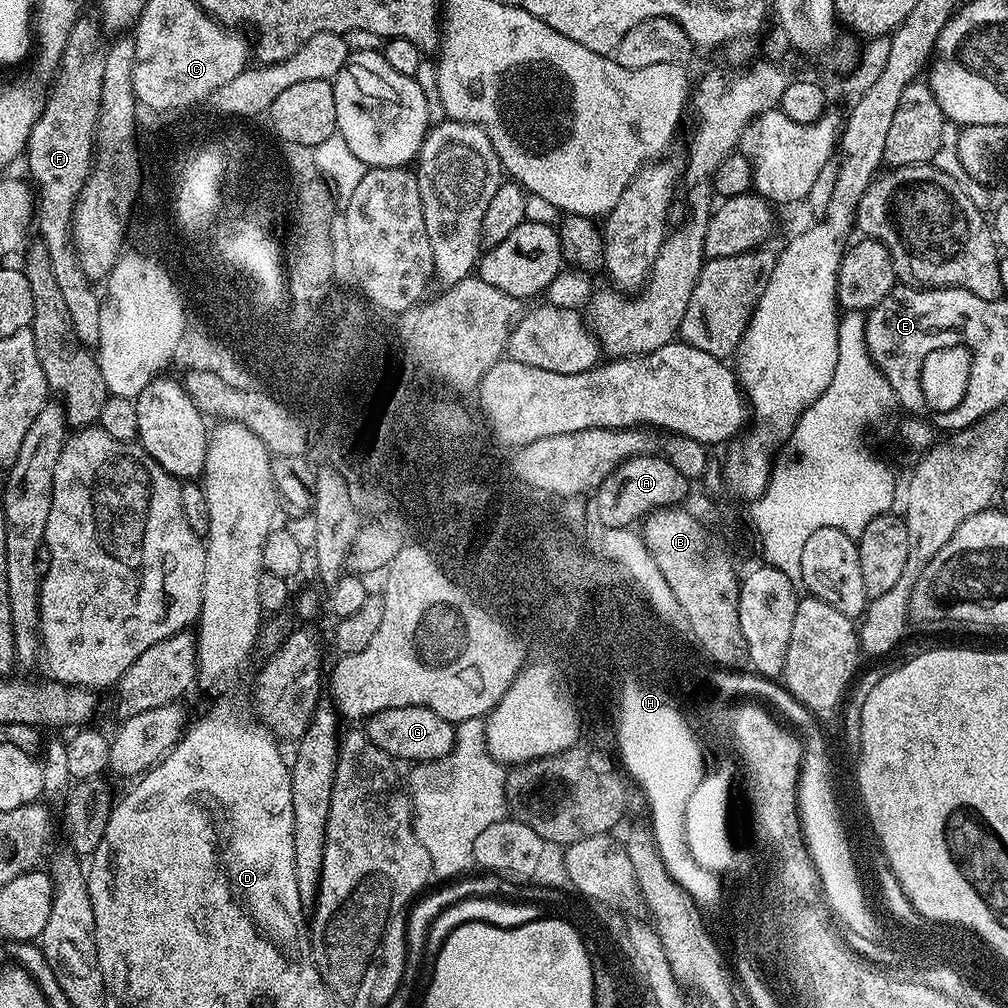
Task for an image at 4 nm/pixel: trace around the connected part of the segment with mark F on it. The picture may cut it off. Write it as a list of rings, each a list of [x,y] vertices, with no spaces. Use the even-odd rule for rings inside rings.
[[[88,14],[81,15],[74,24],[45,97],[43,114],[31,131],[24,155],[31,174],[29,177],[36,187],[36,228],[39,228],[39,237],[50,252],[54,275],[72,314],[77,339],[87,348],[97,347],[100,342],[102,302],[81,270],[71,241],[71,227],[74,205],[93,163],[107,53],[102,34],[100,22]]]

